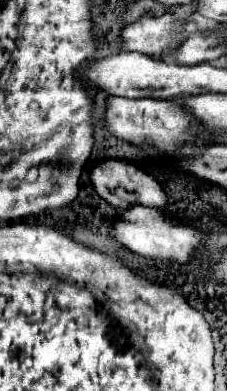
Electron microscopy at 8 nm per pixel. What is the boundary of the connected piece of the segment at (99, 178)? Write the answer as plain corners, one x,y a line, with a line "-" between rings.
109,158
109,160
95,164
89,180
91,180
91,186
95,188
95,192
115,208
117,206
123,208
123,206
131,206
131,204
141,204
141,206
165,206
167,204
167,196
165,196
161,184
153,176
149,176
145,170
141,170
139,166
135,166
133,162
127,162
127,160

